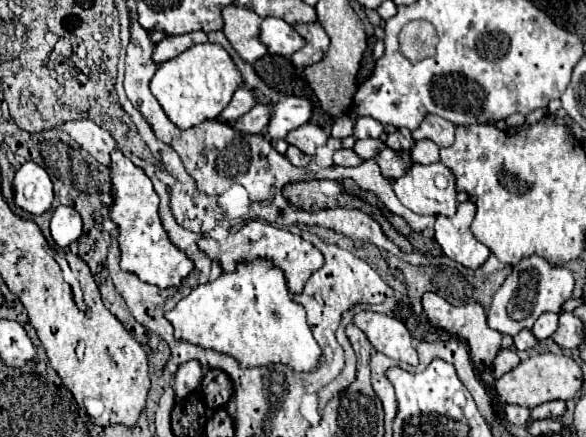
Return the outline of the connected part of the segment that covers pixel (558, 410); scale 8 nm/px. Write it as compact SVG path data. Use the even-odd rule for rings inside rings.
M553 400L553 402L543 402L531 410L533 420L545 420L545 418L561 418L565 414L567 406L563 400Z

